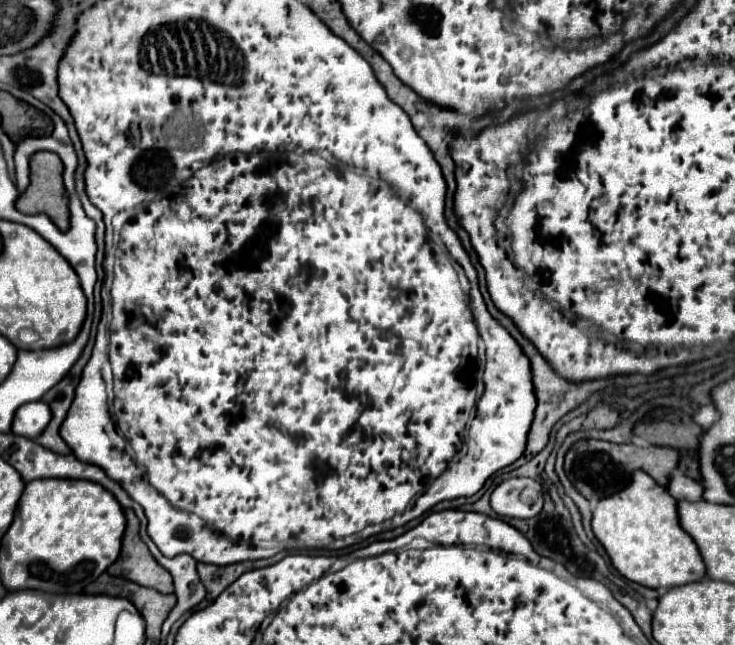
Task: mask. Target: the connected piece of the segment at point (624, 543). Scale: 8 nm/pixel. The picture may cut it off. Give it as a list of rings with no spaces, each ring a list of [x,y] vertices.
[[[636,471],[632,473],[632,481],[622,491],[604,497],[598,501],[594,513],[592,513],[592,531],[596,539],[606,549],[612,565],[630,581],[640,583],[650,589],[672,589],[684,583],[702,581],[706,577],[706,567],[700,557],[700,551],[692,537],[680,527],[678,523],[678,511],[676,501],[670,497],[670,493],[658,485],[648,473]]]

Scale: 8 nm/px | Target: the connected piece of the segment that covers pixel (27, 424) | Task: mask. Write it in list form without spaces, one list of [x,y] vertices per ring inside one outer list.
[[[34,401],[34,405],[22,405],[12,421],[12,433],[20,437],[36,439],[50,421],[50,409],[42,401]]]

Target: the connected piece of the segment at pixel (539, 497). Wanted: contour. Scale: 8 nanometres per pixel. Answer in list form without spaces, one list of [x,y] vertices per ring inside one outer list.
[[[512,477],[494,489],[490,503],[492,509],[502,517],[528,519],[540,513],[544,495],[538,481],[526,477]]]

